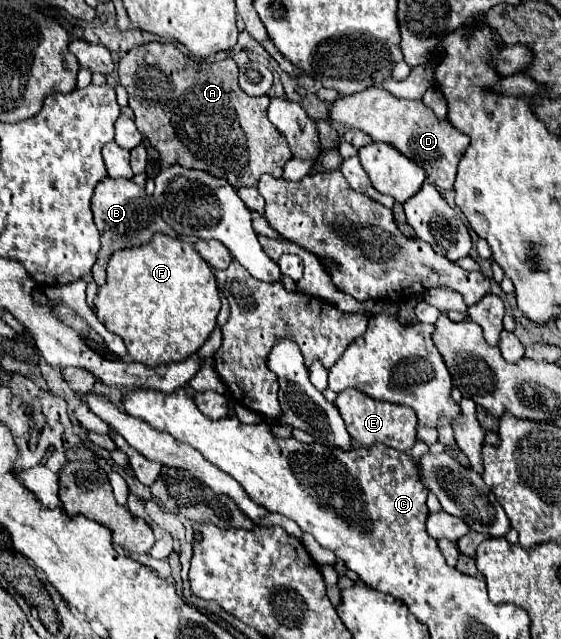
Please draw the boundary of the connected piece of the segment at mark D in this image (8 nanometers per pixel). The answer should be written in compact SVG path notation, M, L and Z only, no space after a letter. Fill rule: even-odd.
M368 88L358 94L340 96L330 110L330 118L342 126L364 130L372 140L382 140L396 146L404 156L426 170L430 182L442 190L452 190L456 168L466 152L470 138L458 132L448 120L436 118L436 114L420 100L404 100L388 94L384 88Z

